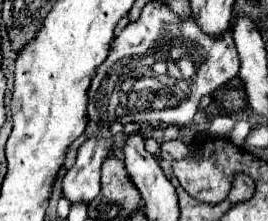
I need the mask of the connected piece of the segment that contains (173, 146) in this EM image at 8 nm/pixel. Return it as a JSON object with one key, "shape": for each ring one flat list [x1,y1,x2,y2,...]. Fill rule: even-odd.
{"shape":[[164,142,162,146,160,146,160,154,158,154,158,158,184,158,184,156,188,156,188,152,190,152,190,148,184,144,184,142]]}

